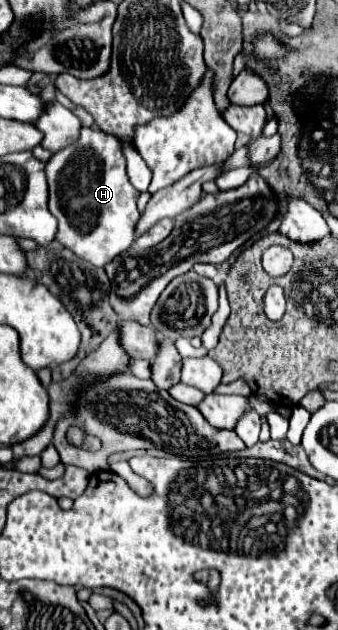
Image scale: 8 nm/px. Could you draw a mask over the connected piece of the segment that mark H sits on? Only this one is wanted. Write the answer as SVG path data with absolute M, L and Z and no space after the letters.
M81 129L81 139L73 147L65 147L47 161L47 181L49 181L49 211L59 221L57 241L71 249L77 257L93 263L95 267L105 267L117 255L131 247L135 237L135 225L139 221L137 197L139 191L131 185L127 177L127 163L117 137L103 133L99 129Z

